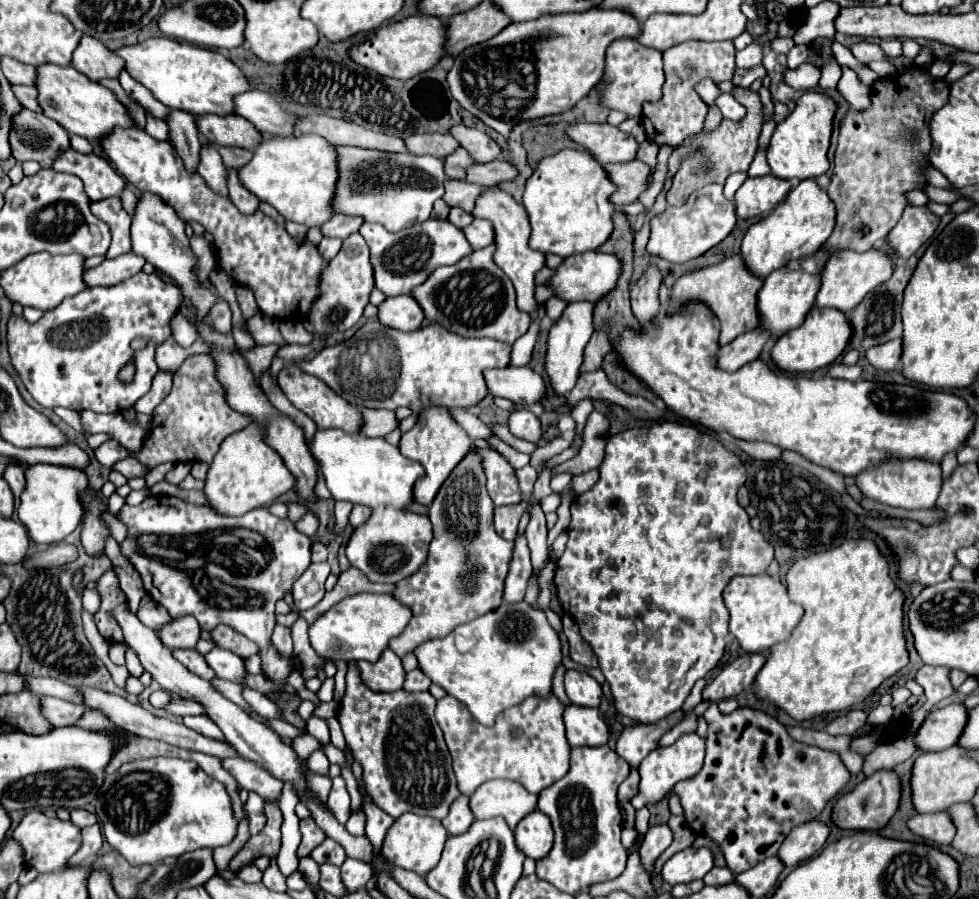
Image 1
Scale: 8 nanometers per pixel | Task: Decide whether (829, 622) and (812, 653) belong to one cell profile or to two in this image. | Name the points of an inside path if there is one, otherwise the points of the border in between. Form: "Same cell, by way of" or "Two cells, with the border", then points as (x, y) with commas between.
Same cell, by way of (830, 641)

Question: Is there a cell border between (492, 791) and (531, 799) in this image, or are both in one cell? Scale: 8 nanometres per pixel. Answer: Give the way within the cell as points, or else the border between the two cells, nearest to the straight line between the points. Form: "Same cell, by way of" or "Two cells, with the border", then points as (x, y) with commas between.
Same cell, by way of (517, 802)

